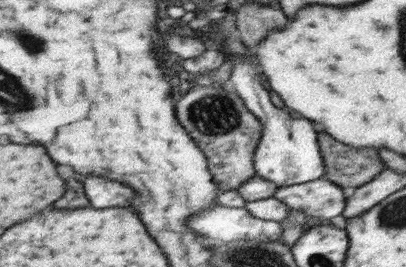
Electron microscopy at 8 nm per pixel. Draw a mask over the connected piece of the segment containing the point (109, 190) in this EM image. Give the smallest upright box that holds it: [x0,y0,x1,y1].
[78,175,134,211]

